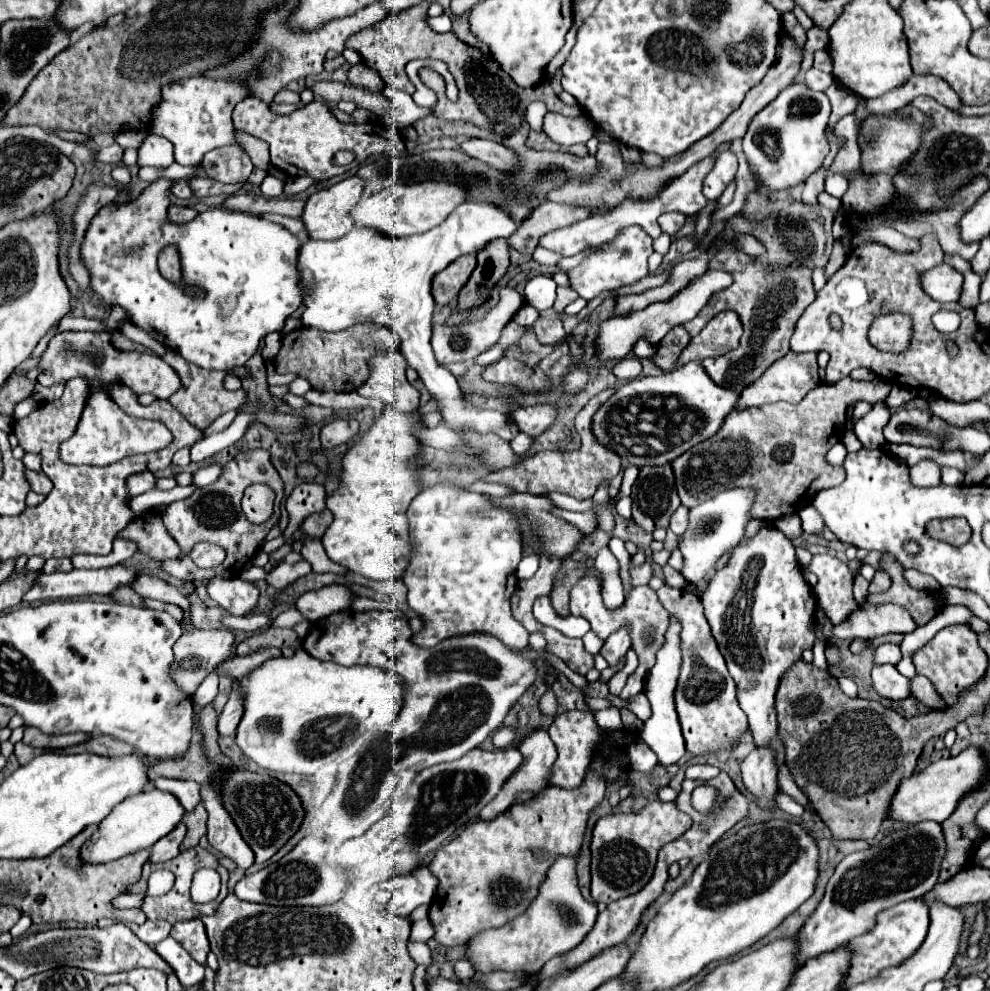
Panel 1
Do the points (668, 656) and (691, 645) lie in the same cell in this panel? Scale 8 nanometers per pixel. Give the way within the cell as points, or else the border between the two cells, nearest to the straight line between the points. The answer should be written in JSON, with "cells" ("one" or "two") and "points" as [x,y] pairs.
{"cells":"two","points":[[671,616],[674,616],[681,625],[679,636],[682,662],[674,691],[674,701],[683,735]]}

